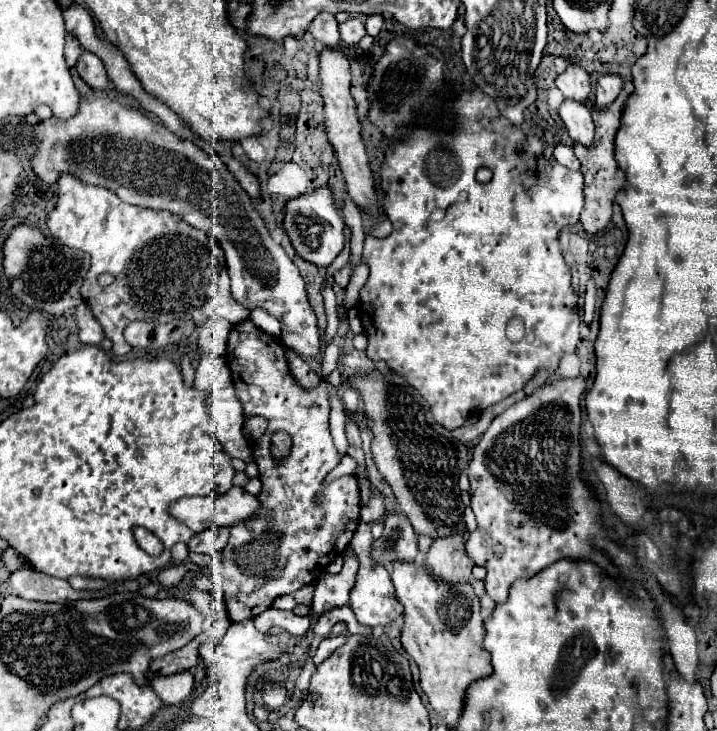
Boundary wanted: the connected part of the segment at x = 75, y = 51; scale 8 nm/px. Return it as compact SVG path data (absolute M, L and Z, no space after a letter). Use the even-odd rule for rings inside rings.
M68 34L64 56L78 94L82 96L80 108L70 120L50 118L36 124L38 150L32 158L32 168L38 178L52 184L58 180L58 174L70 172L88 184L116 192L128 204L168 210L186 220L186 224L214 236L226 256L234 300L244 308L262 308L278 318L282 324L282 340L288 348L304 356L318 354L320 334L306 298L304 280L282 246L272 240L246 190L220 158L208 154L202 146L182 140L142 112L122 106L120 94L112 94L110 98L86 86L76 74L76 62L84 52L80 42Z

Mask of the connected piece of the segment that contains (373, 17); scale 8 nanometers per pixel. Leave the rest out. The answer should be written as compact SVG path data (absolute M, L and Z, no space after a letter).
M370 14L368 20L366 20L366 30L368 30L368 34L370 34L370 36L378 36L382 24L384 24L384 18L382 18L380 14Z

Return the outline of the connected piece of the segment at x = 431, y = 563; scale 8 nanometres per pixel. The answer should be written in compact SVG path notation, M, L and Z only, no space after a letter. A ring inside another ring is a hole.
M460 534L434 540L430 552L424 556L424 568L430 576L448 584L468 582L472 576L472 566L474 562L464 552Z

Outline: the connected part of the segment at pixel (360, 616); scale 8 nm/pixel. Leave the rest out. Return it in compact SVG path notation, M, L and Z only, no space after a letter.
M360 522L358 524L358 530L354 532L354 540L350 542L350 546L354 548L358 560L360 560L360 570L358 570L358 578L356 578L356 584L350 592L350 606L352 606L352 612L356 614L356 620L364 626L370 626L370 628L376 628L376 626L390 626L396 618L396 612L394 612L394 606L396 606L396 594L394 594L394 586L392 586L392 580L390 580L390 574L386 568L382 566L376 566L370 558L370 546L372 546L372 534L370 534L370 526Z

